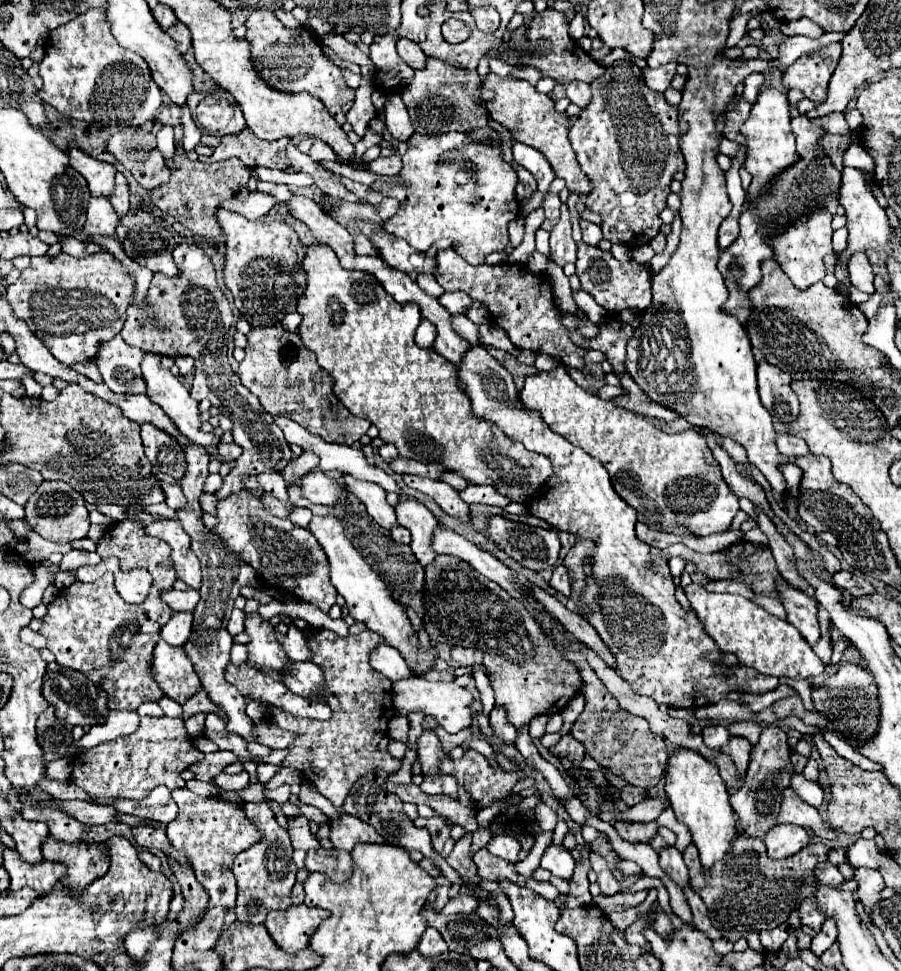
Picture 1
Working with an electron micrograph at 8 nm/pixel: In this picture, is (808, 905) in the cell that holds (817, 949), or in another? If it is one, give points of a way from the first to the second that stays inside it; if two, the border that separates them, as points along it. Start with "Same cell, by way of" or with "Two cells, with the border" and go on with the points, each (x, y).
Two cells, with the border (817, 934), (819, 933), (819, 930), (822, 930), (824, 918)

